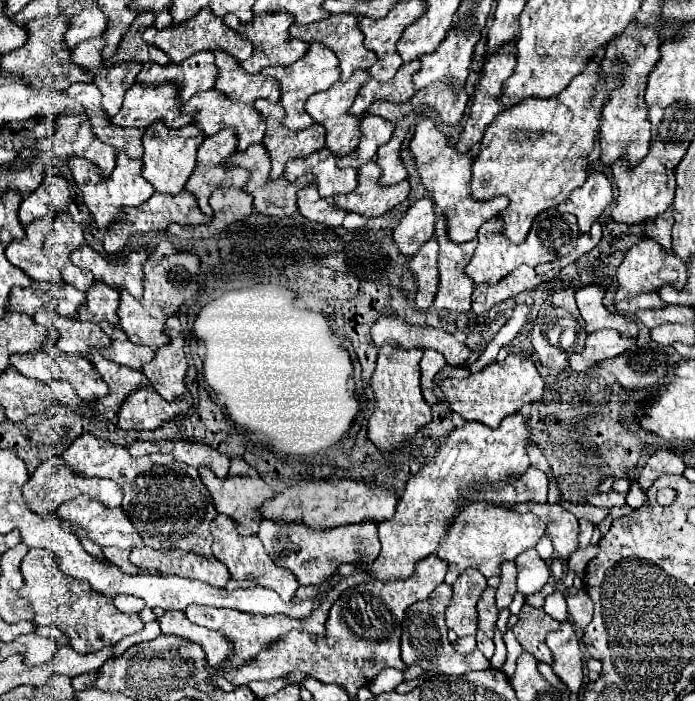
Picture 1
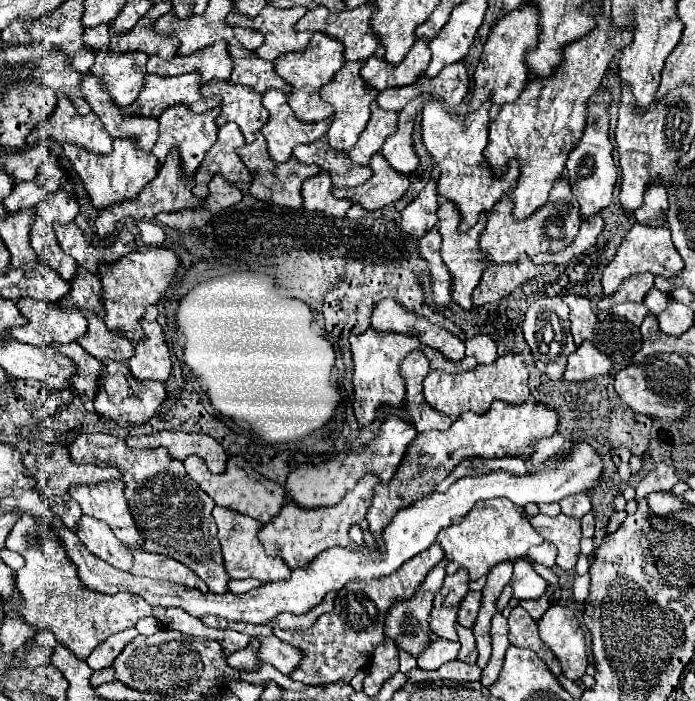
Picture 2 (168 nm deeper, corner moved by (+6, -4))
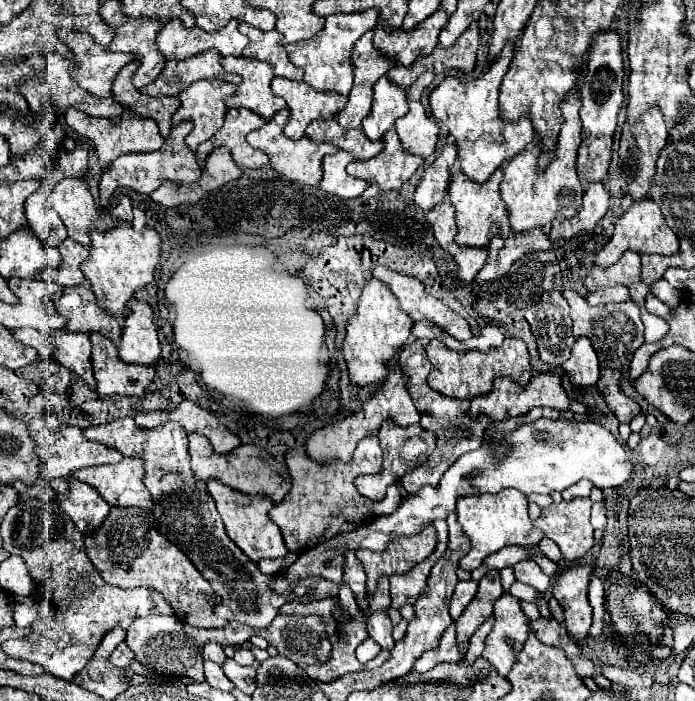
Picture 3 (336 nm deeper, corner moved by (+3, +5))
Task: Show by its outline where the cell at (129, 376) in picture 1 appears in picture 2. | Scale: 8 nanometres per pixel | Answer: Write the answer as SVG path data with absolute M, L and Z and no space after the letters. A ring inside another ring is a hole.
M68 343L68 345L56 345L56 349L60 353L64 353L66 357L70 357L78 371L76 375L72 377L72 385L76 387L84 407L88 411L94 411L94 395L96 395L96 389L98 389L98 379L100 379L100 373L104 371L102 369L102 361L94 359L92 355L88 355L78 343Z

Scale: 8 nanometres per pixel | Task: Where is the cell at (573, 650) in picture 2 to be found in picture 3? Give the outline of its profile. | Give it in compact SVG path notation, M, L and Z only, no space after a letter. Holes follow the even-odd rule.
M589 564L569 568L563 574L559 574L551 586L553 596L565 610L565 628L575 640L585 640L593 622L591 618L593 610L587 600L593 570L595 566Z

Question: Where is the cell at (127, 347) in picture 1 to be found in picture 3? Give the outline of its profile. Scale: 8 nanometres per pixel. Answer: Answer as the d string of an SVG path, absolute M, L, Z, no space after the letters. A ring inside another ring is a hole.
M89 284L65 286L63 292L53 298L53 302L55 302L57 312L63 318L67 318L67 324L65 324L67 332L101 332L105 338L113 340L115 344L119 342L119 338L121 338L121 324L109 312L105 312L103 308L99 308L99 304L95 300L95 294L91 292Z

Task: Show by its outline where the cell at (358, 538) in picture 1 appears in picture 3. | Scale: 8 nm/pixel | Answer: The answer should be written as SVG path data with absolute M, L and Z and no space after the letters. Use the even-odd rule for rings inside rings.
M371 432L371 436L365 436L363 440L359 440L359 444L351 456L351 462L347 462L347 464L343 464L339 460L319 464L317 460L311 460L307 456L305 446L287 450L285 462L291 472L293 486L291 486L289 494L271 508L269 518L279 526L285 546L291 552L305 552L305 550L321 544L323 540L329 540L337 534L351 532L351 530L359 528L361 524L373 520L377 514L387 516L387 514L395 512L395 508L401 502L401 496L395 486L391 486L387 490L387 496L379 502L371 502L355 490L355 476L379 474L383 468L383 450L379 446L377 432Z

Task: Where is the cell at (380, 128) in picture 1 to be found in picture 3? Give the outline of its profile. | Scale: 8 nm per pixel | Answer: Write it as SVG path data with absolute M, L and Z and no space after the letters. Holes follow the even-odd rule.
M383 76L373 86L373 104L369 116L363 120L363 132L369 140L381 140L381 136L395 126L395 120L405 116L407 98L405 90L397 84L391 84L387 76Z

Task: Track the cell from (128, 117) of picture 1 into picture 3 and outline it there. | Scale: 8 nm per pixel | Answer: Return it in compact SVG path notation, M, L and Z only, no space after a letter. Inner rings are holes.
M205 50L201 54L195 54L181 62L167 62L163 72L157 76L155 82L141 88L143 94L149 96L179 96L187 86L191 86L197 80L225 80L239 84L239 76L227 72L219 64L221 54L215 50Z

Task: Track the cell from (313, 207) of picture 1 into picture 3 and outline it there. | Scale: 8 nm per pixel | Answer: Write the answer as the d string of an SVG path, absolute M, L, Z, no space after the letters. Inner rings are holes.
M343 150L327 156L323 160L323 180L319 188L325 192L339 194L341 198L357 198L367 188L367 182L353 178L345 172L349 162L353 162L353 156Z

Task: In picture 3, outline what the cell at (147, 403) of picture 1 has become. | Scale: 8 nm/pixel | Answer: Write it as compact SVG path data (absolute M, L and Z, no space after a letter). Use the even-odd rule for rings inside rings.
M91 334L93 374L101 396L143 396L155 378L155 370L143 364L127 364L119 360L117 346L103 334Z

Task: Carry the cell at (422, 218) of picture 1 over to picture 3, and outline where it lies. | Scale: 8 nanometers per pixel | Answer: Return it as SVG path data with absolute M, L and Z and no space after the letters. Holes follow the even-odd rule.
M445 144L435 162L425 168L415 190L415 204L421 206L425 212L429 212L433 206L445 200L455 160L457 160L455 144Z

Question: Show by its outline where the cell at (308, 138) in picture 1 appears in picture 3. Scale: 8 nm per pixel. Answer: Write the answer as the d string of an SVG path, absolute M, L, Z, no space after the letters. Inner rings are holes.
M275 76L271 88L277 96L287 100L291 108L291 120L285 126L287 138L299 140L305 134L305 128L315 118L335 118L347 104L347 96L337 96L337 92L315 92L307 82L295 82Z

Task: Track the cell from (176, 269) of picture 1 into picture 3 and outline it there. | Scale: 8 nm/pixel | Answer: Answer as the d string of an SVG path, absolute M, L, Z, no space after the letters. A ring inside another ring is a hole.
M119 220L115 228L97 232L91 230L91 248L89 248L89 260L81 264L81 272L91 284L91 290L103 310L107 310L114 317L126 318L129 309L126 303L133 296L137 288L147 286L153 282L155 266L159 262L159 244L161 238L153 228L143 228L141 232L135 232L129 222Z

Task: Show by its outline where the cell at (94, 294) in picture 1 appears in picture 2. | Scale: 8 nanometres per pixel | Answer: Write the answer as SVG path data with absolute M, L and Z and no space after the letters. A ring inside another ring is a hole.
M78 269L78 275L70 281L72 291L68 297L60 301L62 307L76 307L76 309L88 309L94 313L104 313L102 303L102 285L100 277L88 273L86 269Z

